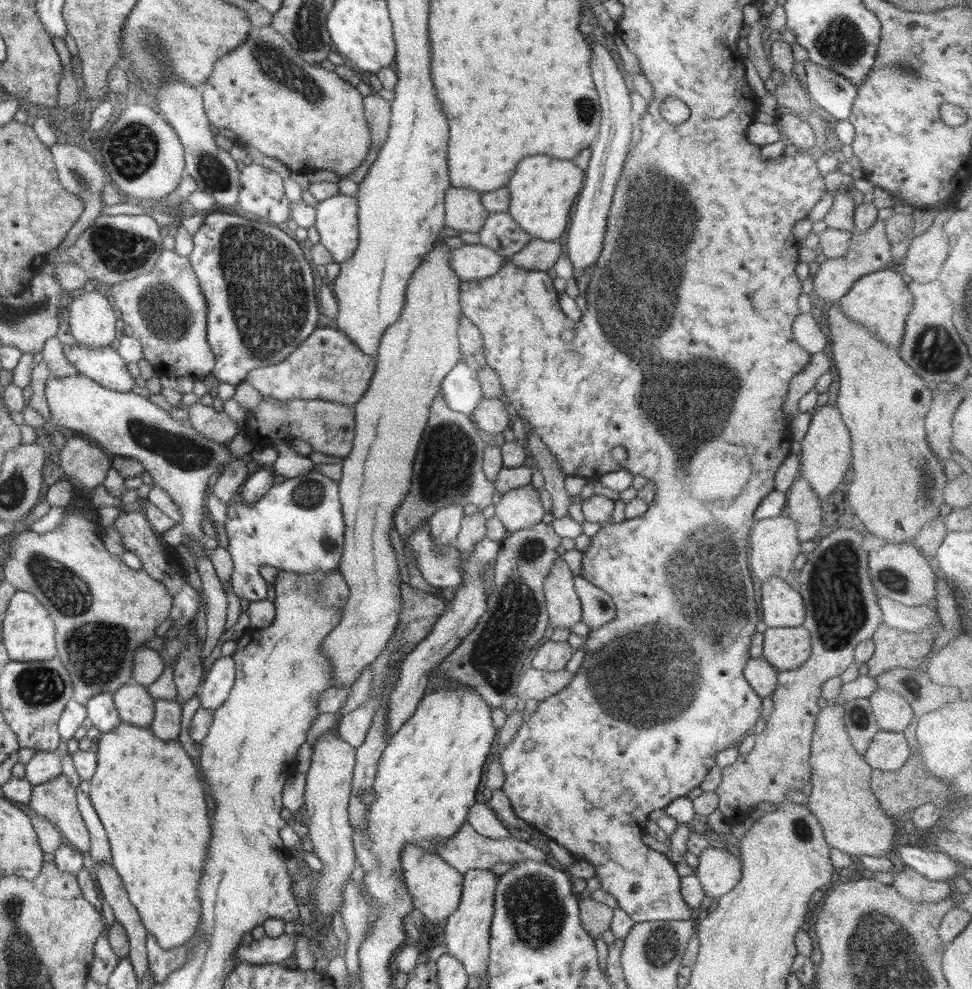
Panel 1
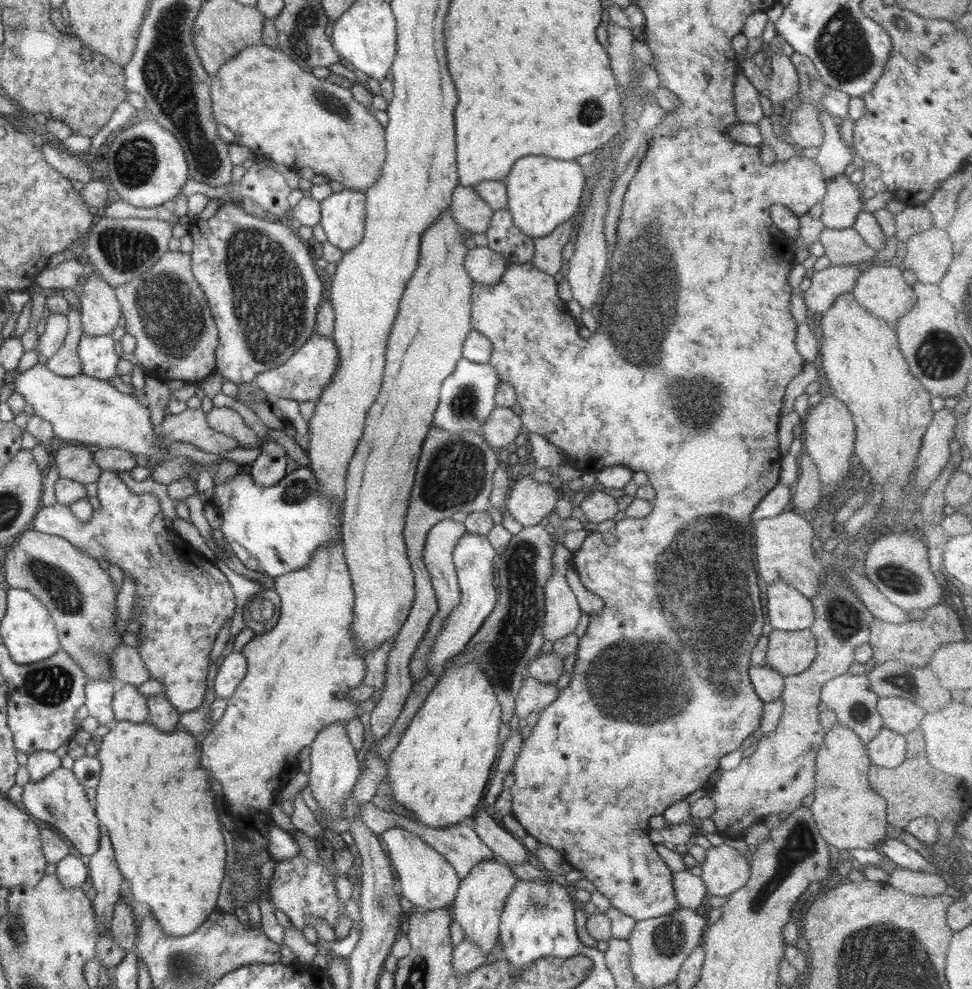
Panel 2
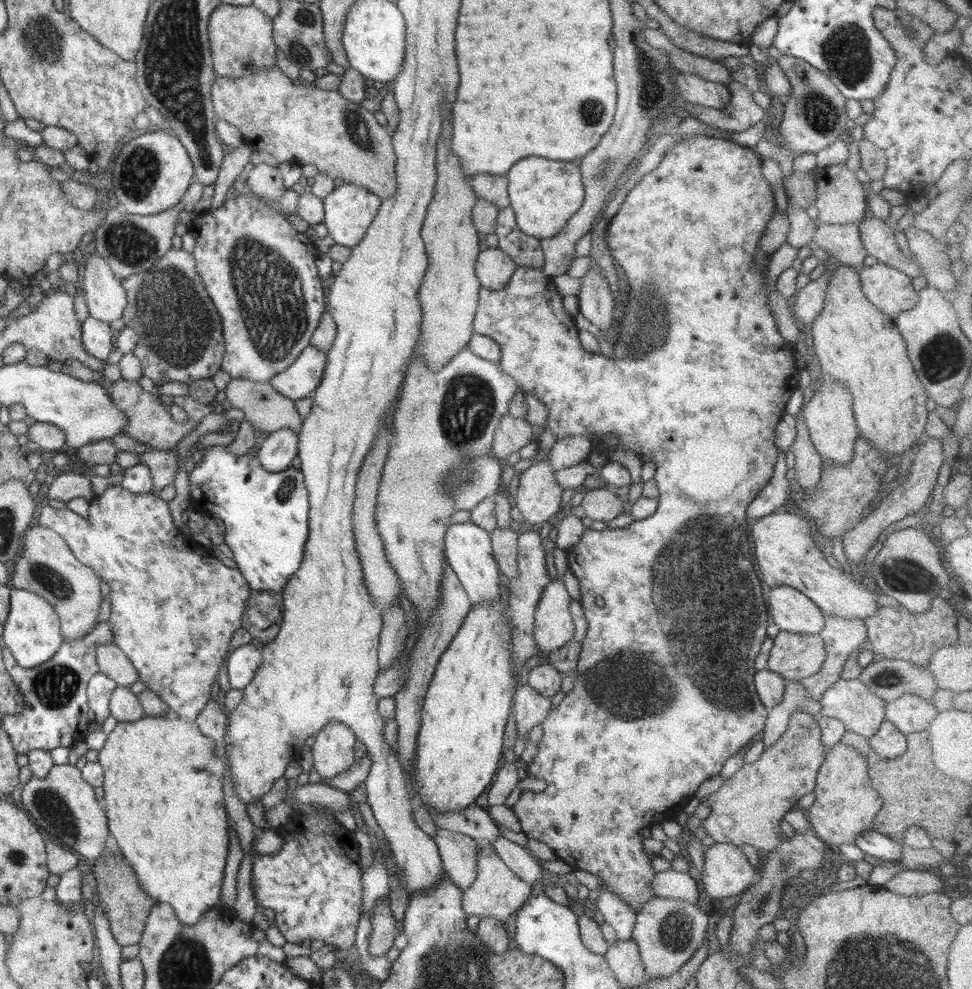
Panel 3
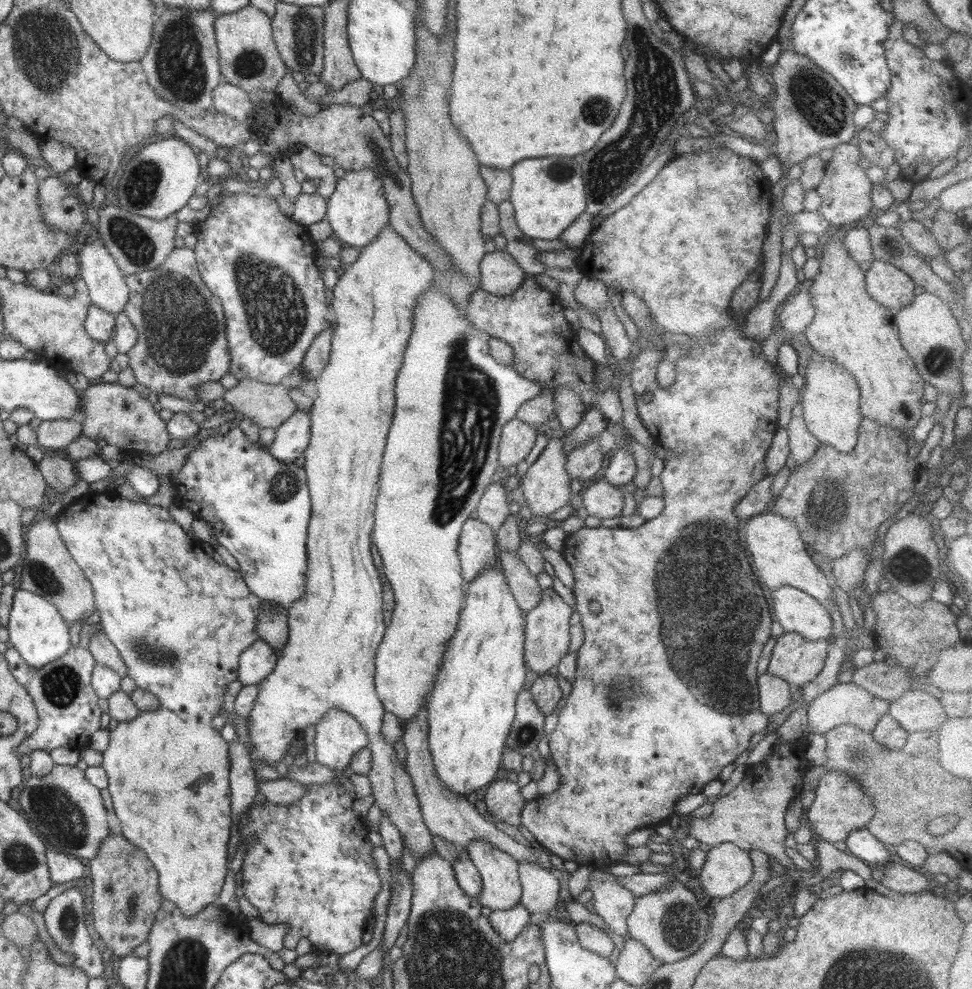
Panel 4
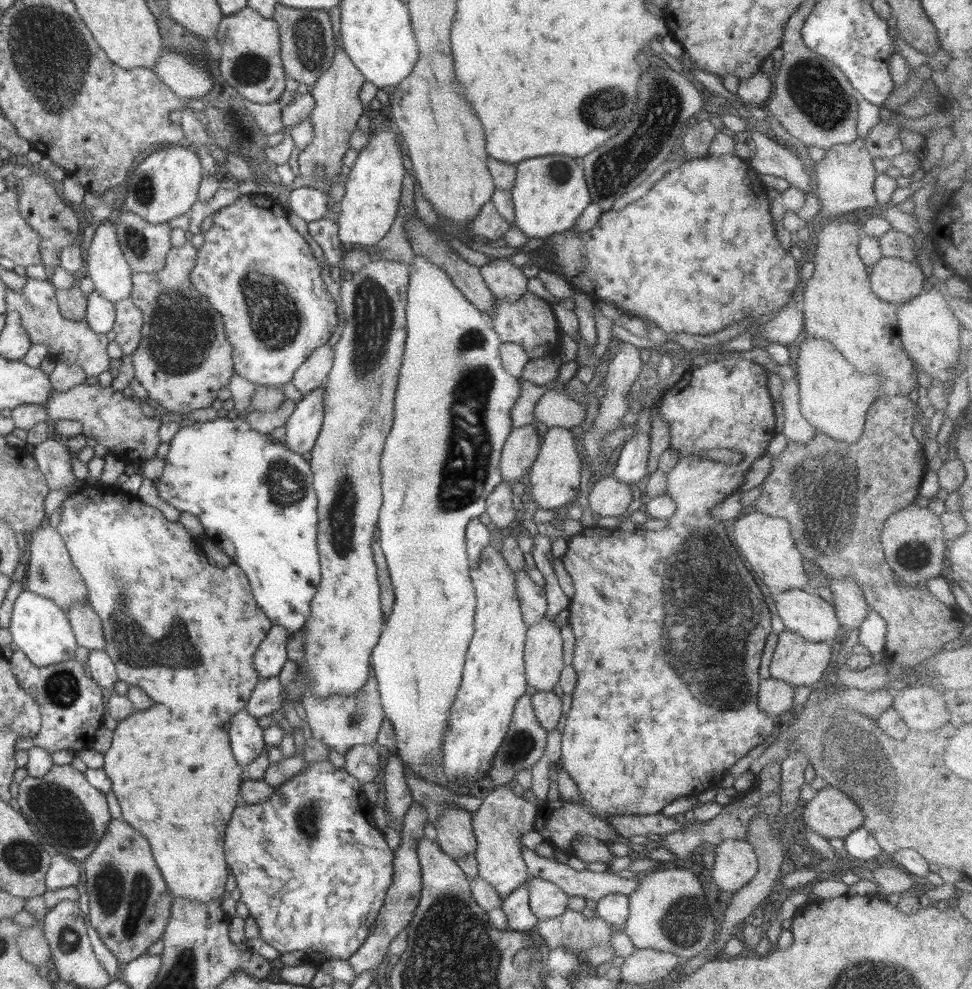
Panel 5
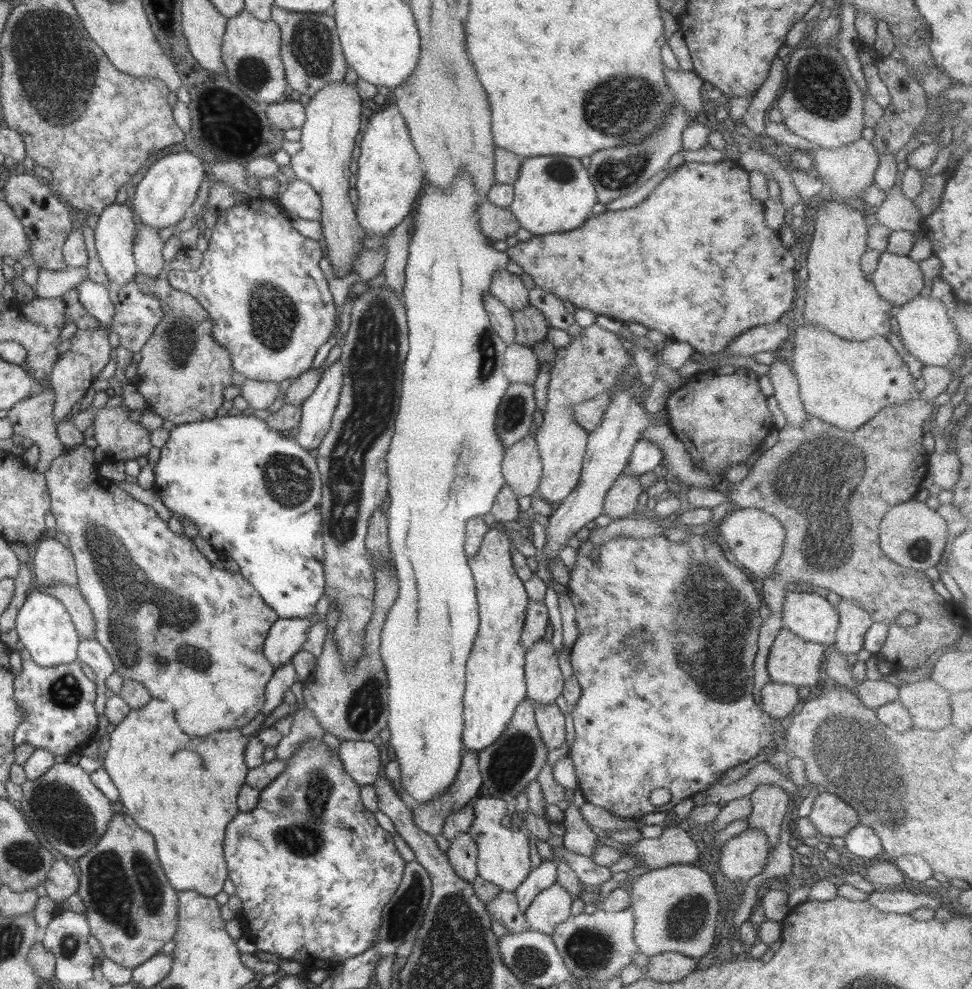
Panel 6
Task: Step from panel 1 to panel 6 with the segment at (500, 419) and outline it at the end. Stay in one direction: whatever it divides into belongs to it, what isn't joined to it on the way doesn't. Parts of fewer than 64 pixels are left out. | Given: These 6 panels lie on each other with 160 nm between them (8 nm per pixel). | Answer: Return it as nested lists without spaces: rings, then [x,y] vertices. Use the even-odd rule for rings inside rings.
[[[533,433],[506,449],[502,475],[505,484],[519,497],[537,495],[542,464]]]

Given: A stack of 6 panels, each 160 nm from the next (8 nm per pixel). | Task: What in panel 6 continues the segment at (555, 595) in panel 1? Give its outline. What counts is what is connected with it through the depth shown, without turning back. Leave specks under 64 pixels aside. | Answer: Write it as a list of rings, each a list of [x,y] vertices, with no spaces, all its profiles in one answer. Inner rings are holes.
[[[537,640],[525,654],[527,700],[537,704],[552,704],[562,694],[563,680],[558,655],[550,641]]]

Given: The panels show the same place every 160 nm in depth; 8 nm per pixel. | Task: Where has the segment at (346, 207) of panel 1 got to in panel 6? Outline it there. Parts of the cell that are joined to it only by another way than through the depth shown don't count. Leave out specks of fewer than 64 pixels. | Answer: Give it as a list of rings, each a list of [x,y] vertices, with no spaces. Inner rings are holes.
[[[391,102],[385,110],[380,107],[372,113],[360,142],[360,150],[356,163],[356,188],[360,198],[355,205],[356,218],[366,238],[376,235],[382,239],[411,213],[425,174],[404,117]]]

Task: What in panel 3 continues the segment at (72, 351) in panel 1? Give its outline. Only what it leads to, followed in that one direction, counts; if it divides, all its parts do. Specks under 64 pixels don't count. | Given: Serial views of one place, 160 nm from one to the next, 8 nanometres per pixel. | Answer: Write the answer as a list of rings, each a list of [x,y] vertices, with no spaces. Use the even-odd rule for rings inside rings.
[[[91,314],[81,323],[81,339],[84,350],[94,358],[103,360],[106,364],[112,352],[113,336],[110,324],[95,319]]]

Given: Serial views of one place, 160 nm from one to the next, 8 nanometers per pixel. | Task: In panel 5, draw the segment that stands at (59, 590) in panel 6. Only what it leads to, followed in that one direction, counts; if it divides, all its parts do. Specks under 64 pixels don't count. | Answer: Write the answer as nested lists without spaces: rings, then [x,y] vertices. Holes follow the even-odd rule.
[[[77,602],[71,604],[65,611],[71,624],[77,645],[89,650],[103,650],[106,646],[102,623],[89,603]]]

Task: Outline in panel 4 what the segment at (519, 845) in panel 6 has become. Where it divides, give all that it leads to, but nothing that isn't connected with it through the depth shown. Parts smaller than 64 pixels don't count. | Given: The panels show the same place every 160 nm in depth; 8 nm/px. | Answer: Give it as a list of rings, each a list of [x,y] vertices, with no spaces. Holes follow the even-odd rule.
[[[508,779],[491,783],[484,796],[484,804],[494,818],[516,827],[521,826],[521,812],[525,803],[521,787]],[[473,840],[466,849],[470,860],[481,874],[482,888],[478,900],[482,906],[493,911],[506,910],[521,902],[522,885],[519,879],[519,864],[515,858],[485,840]]]

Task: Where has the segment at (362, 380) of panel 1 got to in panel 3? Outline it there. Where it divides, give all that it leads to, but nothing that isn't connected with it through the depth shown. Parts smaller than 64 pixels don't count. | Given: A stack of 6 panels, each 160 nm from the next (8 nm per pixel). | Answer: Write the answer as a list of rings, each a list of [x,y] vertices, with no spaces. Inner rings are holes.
[[[308,345],[288,368],[273,376],[268,383],[293,401],[310,397],[318,388],[326,365],[326,352]]]

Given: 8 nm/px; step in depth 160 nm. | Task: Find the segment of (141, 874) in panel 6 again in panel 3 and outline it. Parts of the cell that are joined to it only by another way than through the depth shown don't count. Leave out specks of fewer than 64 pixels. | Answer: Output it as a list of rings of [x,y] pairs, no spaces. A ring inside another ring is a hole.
[[[104,852],[91,863],[91,871],[97,882],[99,906],[108,915],[110,931],[116,943],[122,947],[138,945],[154,901],[145,893],[132,865],[120,855],[120,852]]]

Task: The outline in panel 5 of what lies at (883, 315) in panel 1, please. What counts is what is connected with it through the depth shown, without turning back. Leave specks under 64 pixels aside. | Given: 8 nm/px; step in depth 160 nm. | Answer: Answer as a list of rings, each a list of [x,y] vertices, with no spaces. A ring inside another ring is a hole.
[[[882,257],[869,273],[872,292],[883,301],[899,306],[924,292],[924,275],[913,262],[898,257]]]

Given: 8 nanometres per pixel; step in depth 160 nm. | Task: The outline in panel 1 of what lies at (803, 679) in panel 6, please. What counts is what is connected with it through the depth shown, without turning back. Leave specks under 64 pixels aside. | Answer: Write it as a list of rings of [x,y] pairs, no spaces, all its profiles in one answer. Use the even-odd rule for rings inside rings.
[[[802,625],[768,627],[763,633],[763,658],[784,673],[800,668],[811,655],[811,636]]]

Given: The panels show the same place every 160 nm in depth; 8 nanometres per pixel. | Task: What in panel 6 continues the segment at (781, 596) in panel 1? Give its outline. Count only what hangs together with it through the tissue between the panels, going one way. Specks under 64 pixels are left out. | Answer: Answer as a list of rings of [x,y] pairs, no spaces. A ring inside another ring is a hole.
[[[809,588],[787,589],[781,619],[784,626],[800,638],[823,645],[833,644],[839,627],[834,606]]]

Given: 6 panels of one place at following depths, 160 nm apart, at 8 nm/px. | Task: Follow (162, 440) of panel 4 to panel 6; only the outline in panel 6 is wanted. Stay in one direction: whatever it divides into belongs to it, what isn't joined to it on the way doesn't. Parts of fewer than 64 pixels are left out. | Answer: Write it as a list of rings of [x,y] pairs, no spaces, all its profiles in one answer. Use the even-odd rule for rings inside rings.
[[[105,391],[95,394],[94,401],[84,408],[86,411],[94,411],[93,425],[95,428],[94,439],[98,442],[98,448],[107,455],[107,460],[127,461],[136,460],[137,457],[148,456],[152,444],[150,434],[139,421],[133,417],[133,413],[126,413],[120,406],[113,408],[105,407],[108,402],[108,395]]]

